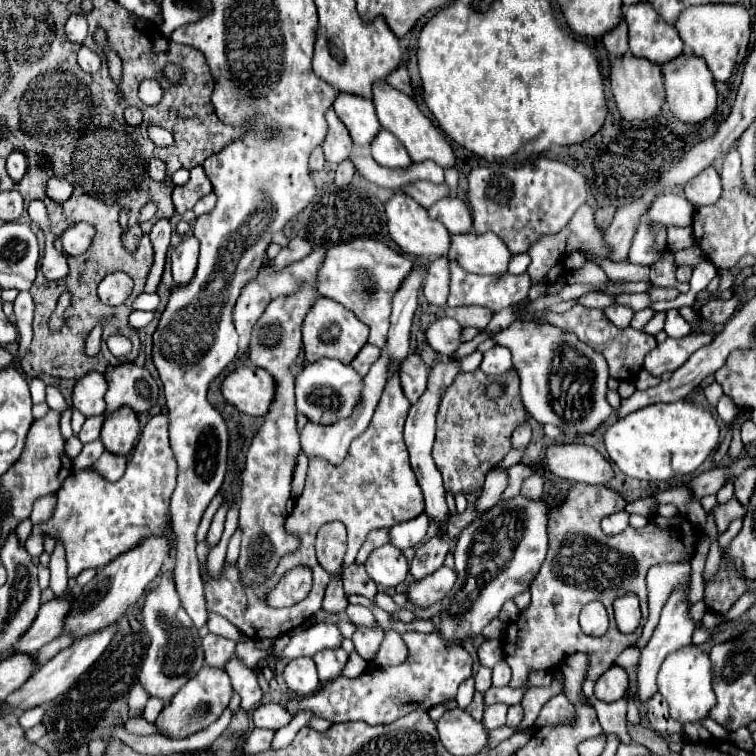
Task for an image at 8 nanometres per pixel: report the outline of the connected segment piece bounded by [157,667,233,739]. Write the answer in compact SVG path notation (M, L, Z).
M203 667L203 671L199 671L199 675L195 675L195 679L187 681L187 685L183 685L183 691L179 691L179 695L175 695L175 699L171 699L171 703L161 711L157 725L171 739L187 737L191 733L205 729L215 719L219 719L223 709L229 705L231 697L233 697L233 687L231 687L229 675L223 669Z

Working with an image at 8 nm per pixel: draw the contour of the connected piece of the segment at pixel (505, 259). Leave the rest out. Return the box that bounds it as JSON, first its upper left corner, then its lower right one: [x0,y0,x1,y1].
[449,233,511,275]

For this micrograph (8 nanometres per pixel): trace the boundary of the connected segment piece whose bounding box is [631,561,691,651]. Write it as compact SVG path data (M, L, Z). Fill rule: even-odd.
M679 561L679 563L663 563L663 565L655 565L649 569L647 573L647 589L649 589L649 621L645 623L643 627L643 633L641 637L631 643L631 647L635 649L643 649L651 635L653 635L653 629L657 627L657 621L659 621L659 613L665 605L665 601L669 599L671 591L685 579L685 575L689 575L691 571L691 565L689 561Z

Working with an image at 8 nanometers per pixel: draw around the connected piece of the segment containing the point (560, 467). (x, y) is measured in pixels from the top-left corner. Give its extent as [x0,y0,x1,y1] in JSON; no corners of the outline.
[545,443,613,485]

